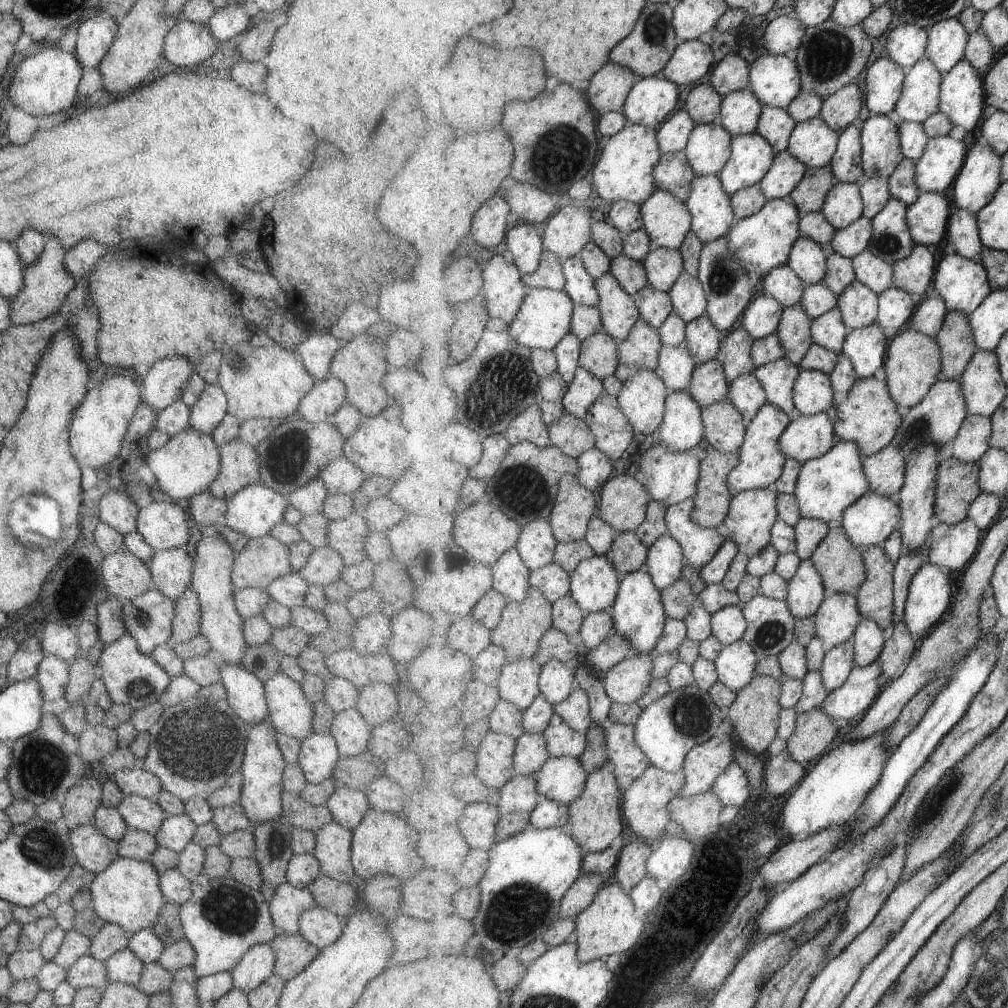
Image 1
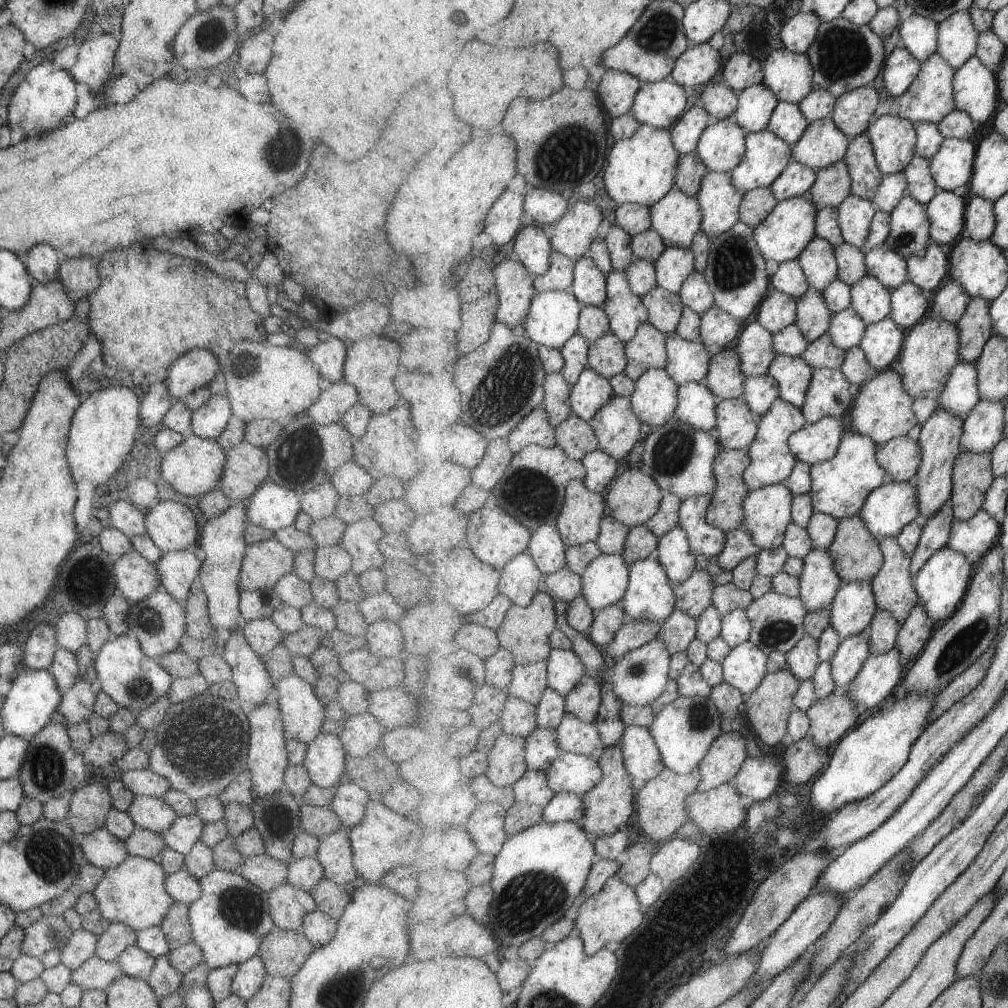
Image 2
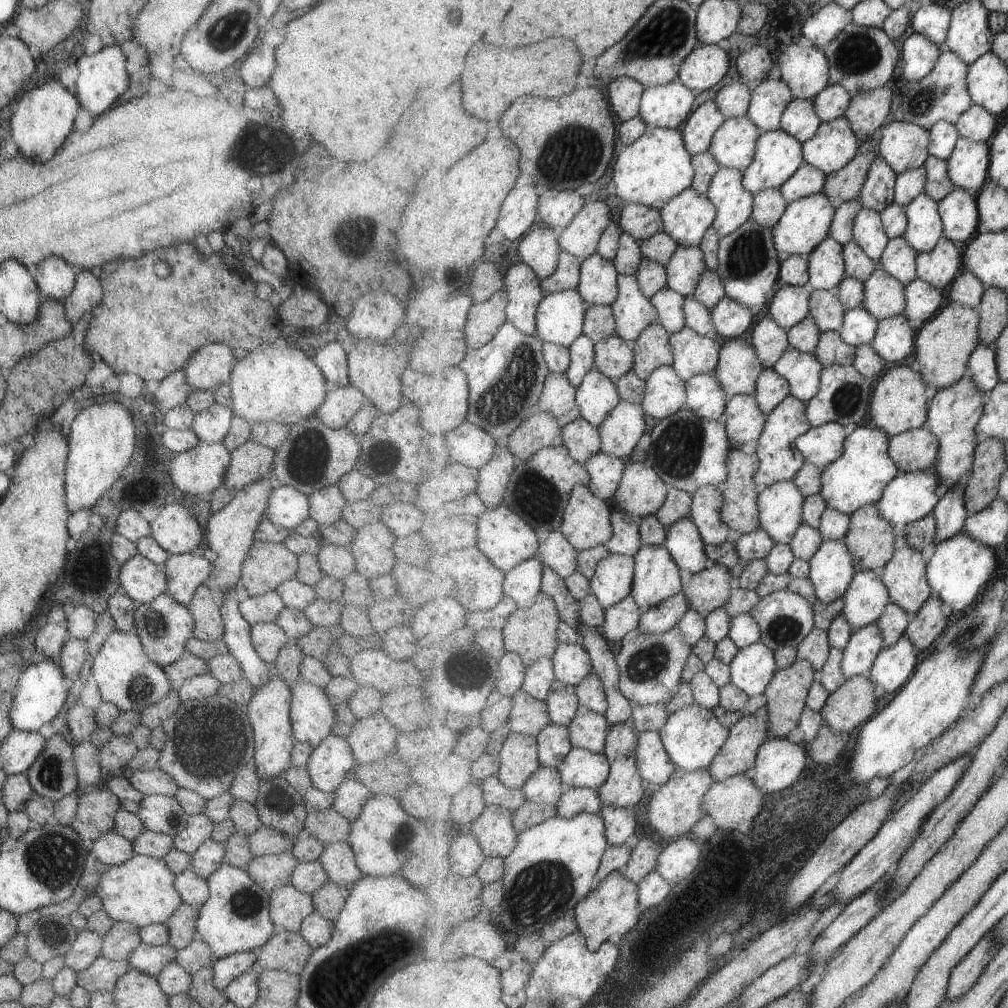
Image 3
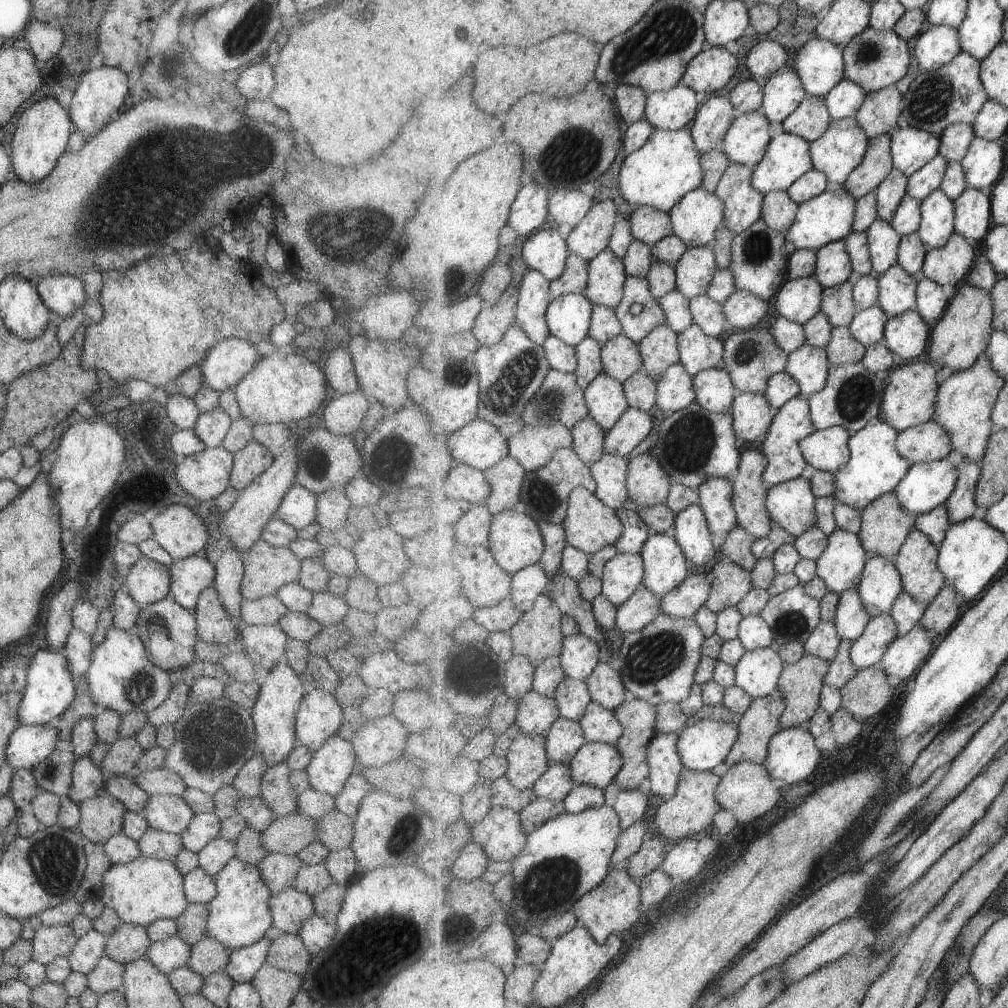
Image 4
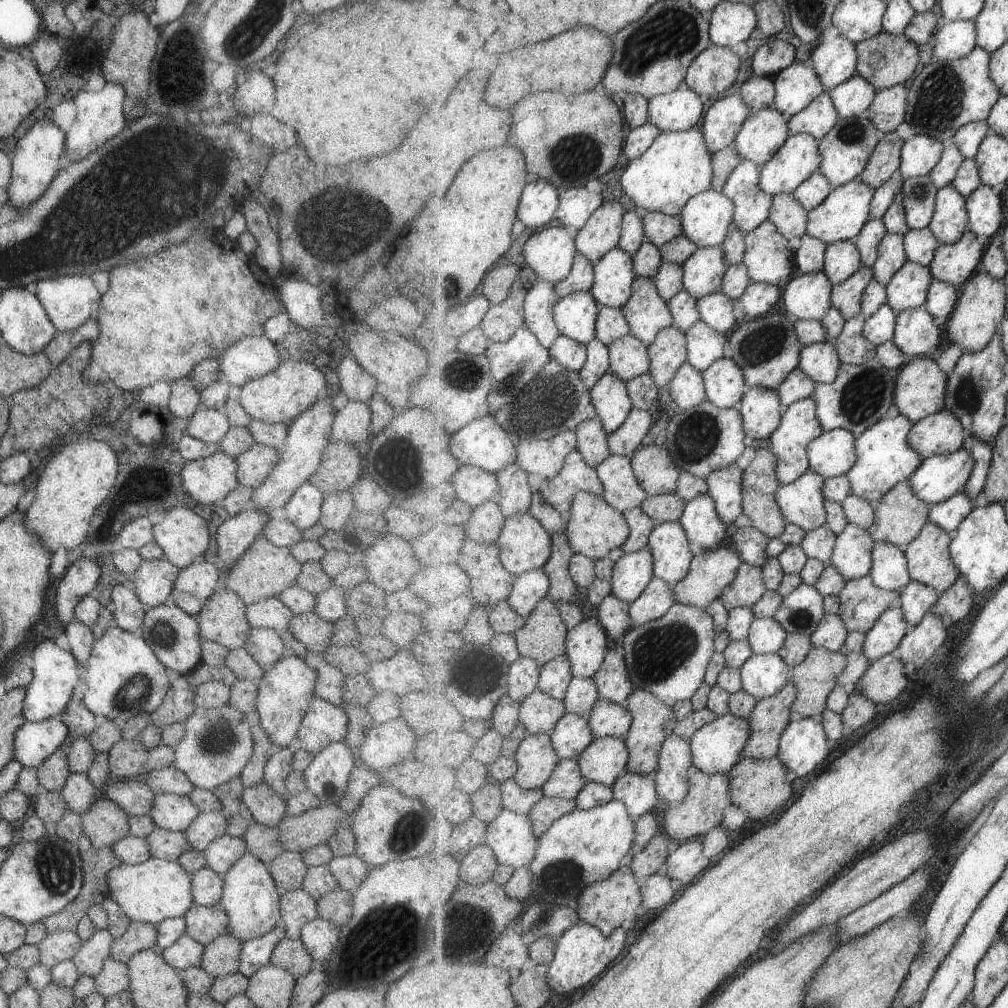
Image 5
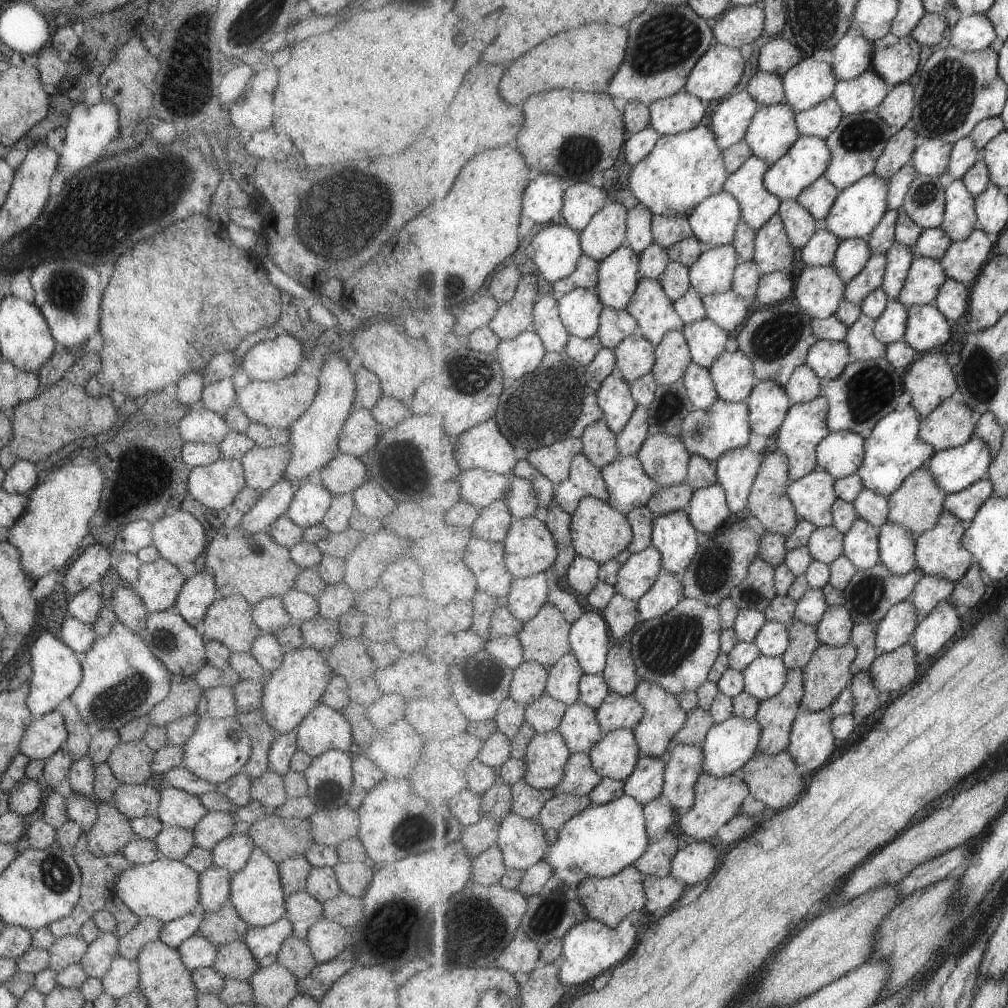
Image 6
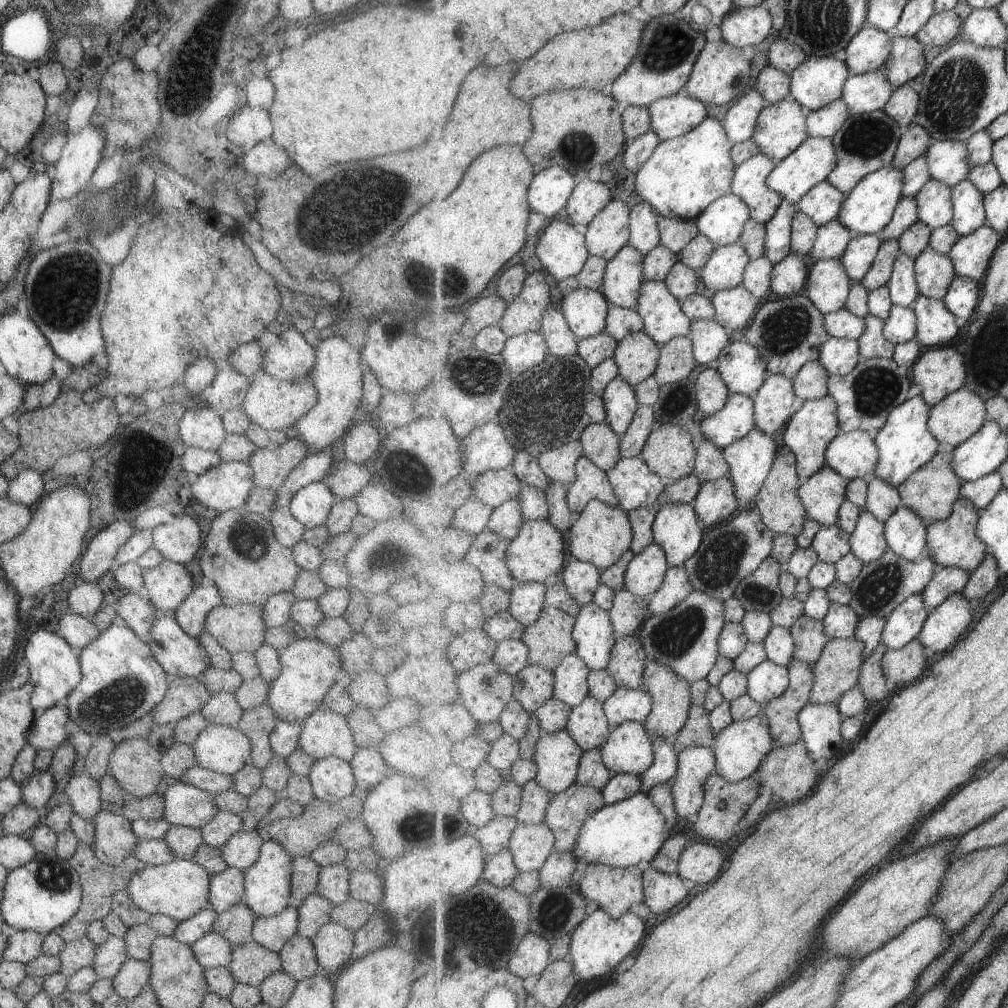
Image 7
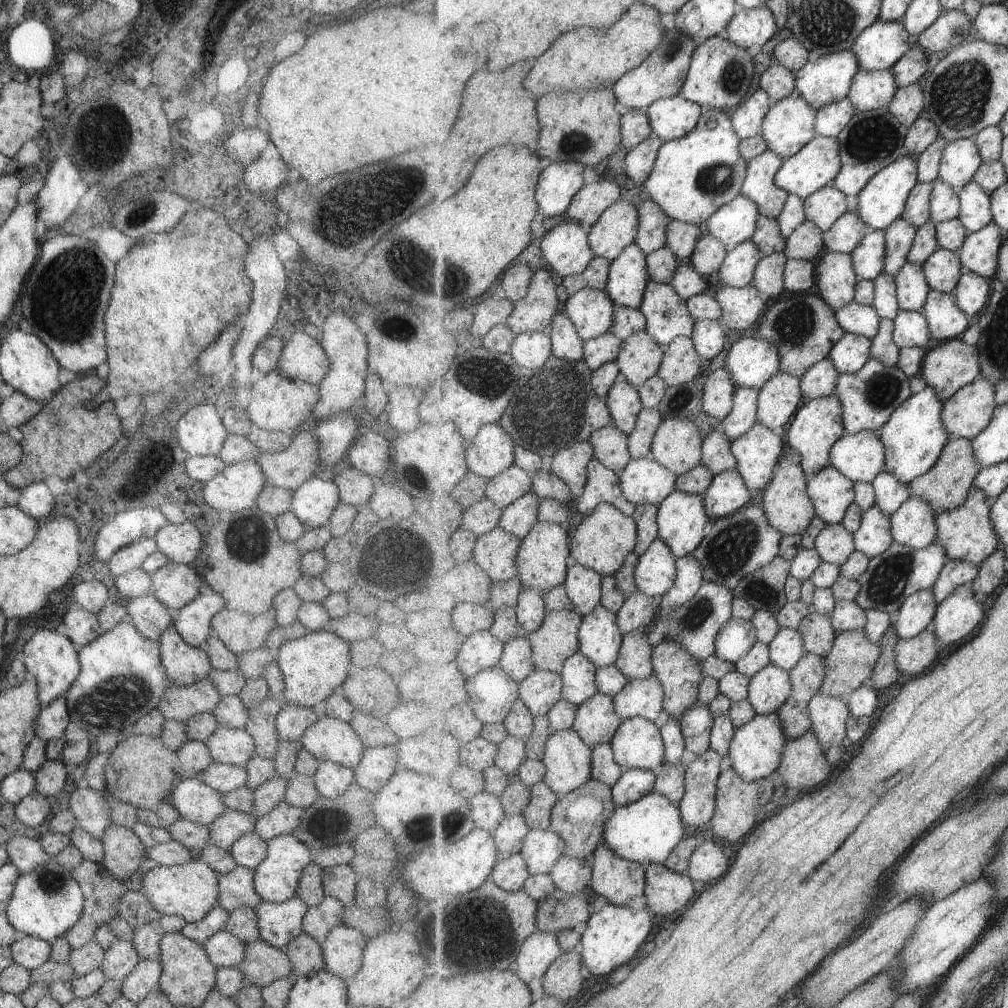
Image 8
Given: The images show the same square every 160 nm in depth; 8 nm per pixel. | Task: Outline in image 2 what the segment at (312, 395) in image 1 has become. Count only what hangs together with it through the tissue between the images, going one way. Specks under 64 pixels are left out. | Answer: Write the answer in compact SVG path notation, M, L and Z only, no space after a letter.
M345 381L324 384L318 399L308 406L305 414L320 425L337 423L340 416L358 402L356 390Z

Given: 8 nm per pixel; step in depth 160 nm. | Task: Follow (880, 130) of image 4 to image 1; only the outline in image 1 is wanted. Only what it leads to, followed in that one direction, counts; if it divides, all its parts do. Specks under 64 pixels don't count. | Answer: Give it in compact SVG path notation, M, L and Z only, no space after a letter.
M855 82L824 99L820 116L840 133L858 123L859 114L865 105L866 94Z

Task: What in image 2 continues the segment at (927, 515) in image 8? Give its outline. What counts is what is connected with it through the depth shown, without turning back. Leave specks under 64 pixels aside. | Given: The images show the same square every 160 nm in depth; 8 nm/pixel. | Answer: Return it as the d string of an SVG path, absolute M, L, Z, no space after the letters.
M872 579L843 582L830 609L830 624L846 639L869 630L878 610Z

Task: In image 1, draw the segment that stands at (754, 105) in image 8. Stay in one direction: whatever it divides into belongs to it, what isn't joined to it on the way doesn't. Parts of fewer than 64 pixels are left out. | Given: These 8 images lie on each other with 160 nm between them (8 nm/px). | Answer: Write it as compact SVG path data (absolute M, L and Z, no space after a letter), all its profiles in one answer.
M687 109L677 111L658 129L660 147L665 153L683 153L690 141L697 123Z

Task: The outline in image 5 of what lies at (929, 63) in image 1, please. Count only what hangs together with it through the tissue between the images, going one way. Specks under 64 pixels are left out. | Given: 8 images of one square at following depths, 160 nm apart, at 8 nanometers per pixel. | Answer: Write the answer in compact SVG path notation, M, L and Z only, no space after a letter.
M977 47L966 57L953 61L933 60L925 66L911 86L906 122L916 135L927 135L945 144L951 143L963 126L975 121L987 121L994 106L1004 95L991 74L992 54Z

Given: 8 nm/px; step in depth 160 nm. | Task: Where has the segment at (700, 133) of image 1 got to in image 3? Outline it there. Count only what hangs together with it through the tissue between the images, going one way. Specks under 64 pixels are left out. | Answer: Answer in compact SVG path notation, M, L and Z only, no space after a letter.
M749 115L730 118L714 134L714 141L709 151L722 167L744 172L755 160L758 138L763 133Z

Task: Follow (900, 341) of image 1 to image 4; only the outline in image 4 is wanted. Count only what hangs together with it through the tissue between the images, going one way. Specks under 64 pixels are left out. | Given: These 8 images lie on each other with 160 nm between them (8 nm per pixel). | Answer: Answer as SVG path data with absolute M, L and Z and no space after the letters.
M965 280L959 287L959 292L955 298L951 299L951 304L947 307L943 318L935 322L934 334L931 337L931 352L927 355L927 360L931 360L937 368L948 367L952 373L956 373L971 368L978 361L978 358L986 352L990 345L992 334L994 333L994 298L991 292L973 286L969 280Z

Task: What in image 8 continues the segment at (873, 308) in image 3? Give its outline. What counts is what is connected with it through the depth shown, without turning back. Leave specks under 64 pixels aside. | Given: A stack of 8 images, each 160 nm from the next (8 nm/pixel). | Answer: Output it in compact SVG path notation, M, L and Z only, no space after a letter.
M943 248L931 254L922 268L931 290L943 292L943 294L952 294L957 289L963 275L959 251Z

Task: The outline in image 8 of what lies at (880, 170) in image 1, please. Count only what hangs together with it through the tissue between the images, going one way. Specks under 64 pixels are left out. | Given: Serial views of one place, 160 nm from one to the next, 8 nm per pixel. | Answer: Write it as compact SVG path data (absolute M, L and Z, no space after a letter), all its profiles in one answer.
M973 138L951 141L943 152L939 179L953 186L959 195L973 181L981 164L984 164L982 154Z

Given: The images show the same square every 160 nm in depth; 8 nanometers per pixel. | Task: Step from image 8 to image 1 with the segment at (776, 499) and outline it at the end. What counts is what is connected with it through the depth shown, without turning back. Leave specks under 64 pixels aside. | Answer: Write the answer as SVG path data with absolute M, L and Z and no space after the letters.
M705 446L698 493L694 498L696 508L692 513L692 519L702 527L717 528L730 514L734 495L728 479L730 472L741 464L741 458L739 451L724 453Z

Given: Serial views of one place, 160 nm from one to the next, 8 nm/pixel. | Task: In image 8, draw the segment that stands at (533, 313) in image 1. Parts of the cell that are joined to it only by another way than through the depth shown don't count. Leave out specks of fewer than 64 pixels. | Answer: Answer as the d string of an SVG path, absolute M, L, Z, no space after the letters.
M584 289L570 295L565 303L565 314L571 318L578 334L582 336L582 340L585 342L610 333L615 323L614 306L614 302L605 291Z

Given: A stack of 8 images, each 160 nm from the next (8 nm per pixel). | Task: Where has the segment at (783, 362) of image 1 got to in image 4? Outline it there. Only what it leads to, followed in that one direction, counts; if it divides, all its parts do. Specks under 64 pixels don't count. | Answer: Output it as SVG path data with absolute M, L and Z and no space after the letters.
M805 343L790 354L786 371L798 380L806 399L825 388L830 380L830 358L826 347Z

